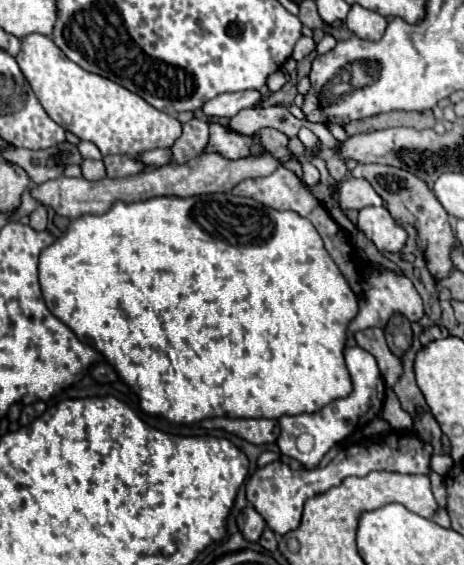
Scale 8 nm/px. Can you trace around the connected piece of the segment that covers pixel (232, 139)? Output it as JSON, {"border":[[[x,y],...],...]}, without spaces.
{"border":[[[210,124],[210,138],[202,152],[208,154],[208,150],[216,150],[216,154],[224,154],[224,158],[244,158],[244,154],[250,154],[254,140],[254,136],[224,130],[222,124]]]}

